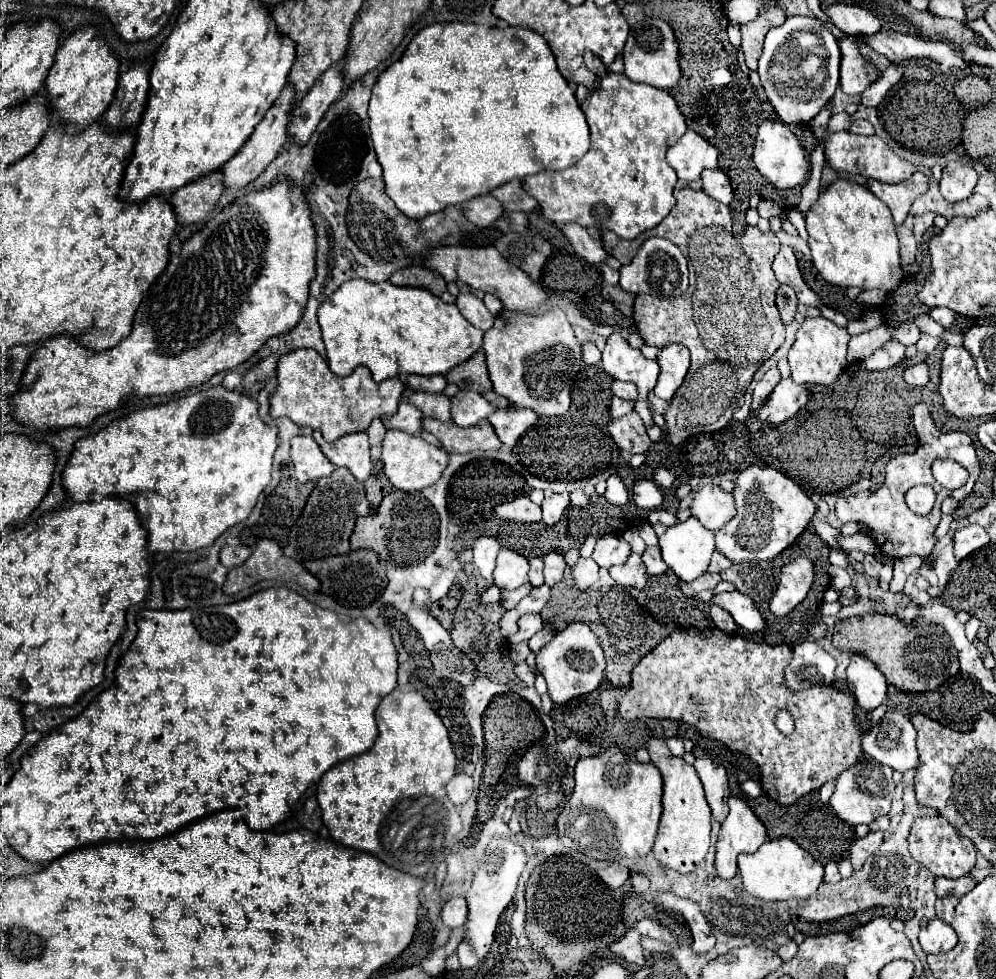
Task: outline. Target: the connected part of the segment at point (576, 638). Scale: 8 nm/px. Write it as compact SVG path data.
M570 623L564 631L558 631L554 639L536 655L538 671L548 683L548 695L554 703L566 703L574 697L592 693L604 679L606 659L598 645L598 637L584 623Z

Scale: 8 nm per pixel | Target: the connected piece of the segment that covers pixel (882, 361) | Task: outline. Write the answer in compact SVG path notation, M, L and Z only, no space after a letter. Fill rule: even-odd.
M890 341L886 343L882 349L878 349L874 355L866 357L860 365L868 371L882 371L882 369L890 369L890 367L896 367L900 365L900 361L904 359L904 345L902 343L896 343L896 341Z

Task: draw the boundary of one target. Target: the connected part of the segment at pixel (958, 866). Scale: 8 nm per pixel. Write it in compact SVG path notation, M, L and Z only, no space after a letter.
M942 815L918 817L912 823L908 835L908 851L912 853L912 859L924 869L928 869L934 877L958 879L968 875L976 863L976 845L970 839L962 837Z

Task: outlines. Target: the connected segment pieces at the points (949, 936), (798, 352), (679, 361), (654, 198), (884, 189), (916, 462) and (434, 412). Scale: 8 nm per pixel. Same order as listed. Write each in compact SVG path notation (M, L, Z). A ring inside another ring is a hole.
M932 919L926 927L920 931L920 945L924 953L944 953L950 951L956 945L956 933L954 929L944 923L942 919Z
M826 317L806 319L796 333L796 341L788 353L788 363L792 369L792 381L804 385L832 385L840 373L848 367L846 349L848 349L850 335L844 327L828 321Z
M668 345L662 347L656 361L660 365L660 377L654 387L654 395L664 401L672 401L676 389L682 385L688 373L690 353L684 345Z
M586 55L586 63L588 67L594 67L594 73L598 73L600 89L578 91L586 93L582 95L582 99L578 97L578 103L590 125L590 151L574 167L564 171L540 171L532 177L526 177L522 185L538 201L538 205L542 207L542 215L552 223L564 225L574 221L582 227L596 225L600 229L614 231L622 239L636 239L642 231L660 225L660 221L670 213L676 203L672 191L678 177L676 171L666 163L666 149L686 133L684 115L680 113L674 97L668 91L660 91L646 83L634 83L624 73L612 73L598 59L594 61L594 57L590 57L592 55Z
M914 173L908 181L902 181L896 185L888 185L888 183L880 183L880 181L868 181L868 189L888 205L896 225L904 223L904 219L908 217L912 201L922 191L926 191L926 187L928 187L928 179L924 173Z
M926 423L926 425L916 427L916 435L918 435L916 451L892 457L888 461L886 477L884 477L884 483L882 483L882 487L878 491L874 491L874 493L862 491L862 493L844 497L844 499L840 499L836 503L836 515L838 515L838 519L842 523L848 523L848 521L864 523L872 531L872 537L876 539L880 551L886 553L886 555L892 555L894 559L896 557L902 559L902 557L908 557L908 555L920 555L922 559L926 559L932 553L934 543L936 543L934 531L936 531L936 525L940 521L940 503L948 495L952 495L958 501L966 499L968 493L974 487L974 481L980 475L978 457L976 457L976 451L974 451L974 445L972 445L972 439L968 437L968 433L960 433L960 431L942 433L942 431L938 431L934 427L934 423ZM936 459L954 459L954 461L958 461L970 473L970 477L968 477L968 481L966 481L966 485L962 489L954 489L954 491L936 489L938 499L936 499L934 509L928 515L920 517L920 515L916 515L912 511L906 511L904 495L914 485L930 485L934 481L934 477L932 477L932 463Z
M414 391L406 401L418 407L424 413L424 417L432 417L438 421L450 421L450 399L444 393Z

